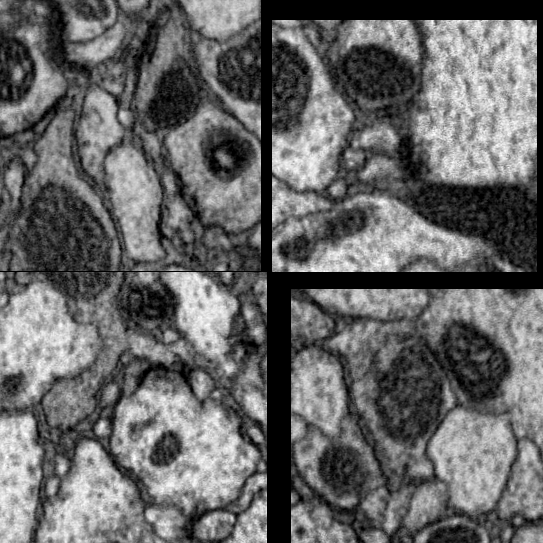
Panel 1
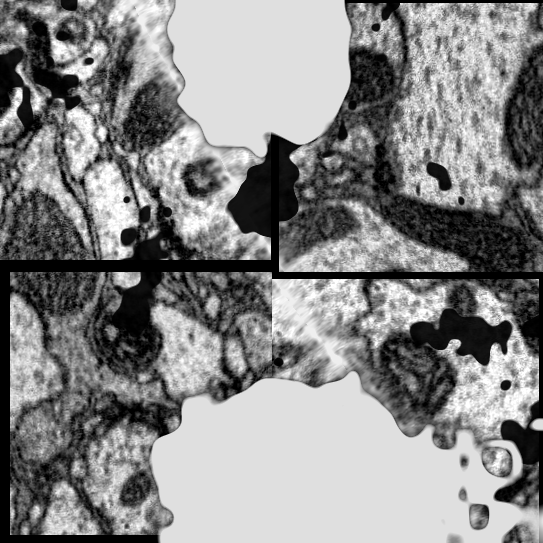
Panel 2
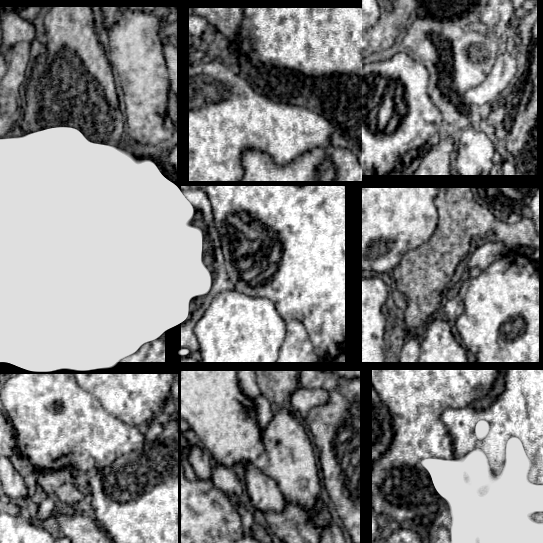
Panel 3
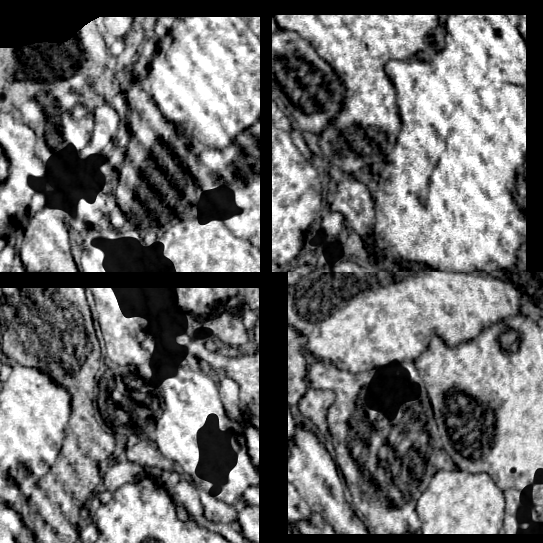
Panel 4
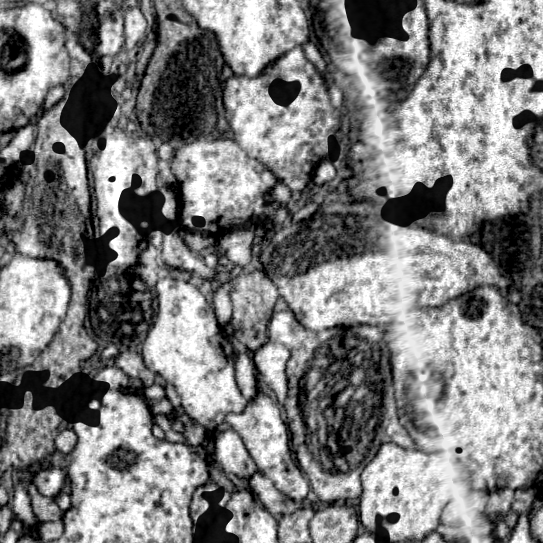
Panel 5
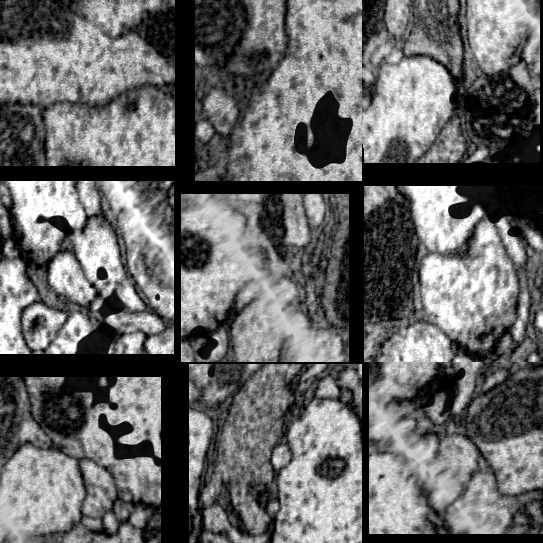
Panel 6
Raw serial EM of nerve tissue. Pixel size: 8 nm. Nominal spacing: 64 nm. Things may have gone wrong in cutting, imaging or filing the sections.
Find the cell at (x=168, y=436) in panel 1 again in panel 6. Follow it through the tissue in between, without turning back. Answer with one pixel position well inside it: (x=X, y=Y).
(x=333, y=501)

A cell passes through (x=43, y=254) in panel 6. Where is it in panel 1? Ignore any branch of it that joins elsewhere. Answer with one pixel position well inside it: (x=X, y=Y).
(x=205, y=313)

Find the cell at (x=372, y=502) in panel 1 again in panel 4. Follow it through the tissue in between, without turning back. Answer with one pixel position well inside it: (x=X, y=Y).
(x=311, y=469)

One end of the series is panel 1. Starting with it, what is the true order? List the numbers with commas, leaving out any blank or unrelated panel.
1, 2, 3, 4, 5, 6

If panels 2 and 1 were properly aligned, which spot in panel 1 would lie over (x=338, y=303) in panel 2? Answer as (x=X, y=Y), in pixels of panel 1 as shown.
(x=403, y=294)

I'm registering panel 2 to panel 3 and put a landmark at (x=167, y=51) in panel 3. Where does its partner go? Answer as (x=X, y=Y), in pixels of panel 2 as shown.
(x=136, y=191)

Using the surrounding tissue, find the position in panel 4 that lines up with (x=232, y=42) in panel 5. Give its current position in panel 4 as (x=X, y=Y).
(x=205, y=123)

